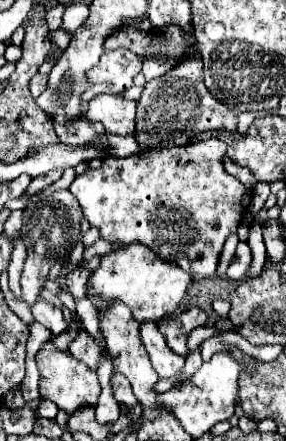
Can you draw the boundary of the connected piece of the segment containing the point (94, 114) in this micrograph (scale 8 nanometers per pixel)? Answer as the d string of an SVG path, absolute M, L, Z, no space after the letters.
M99 95L87 103L86 115L91 121L101 121L107 133L135 133L135 101L125 101L121 95Z

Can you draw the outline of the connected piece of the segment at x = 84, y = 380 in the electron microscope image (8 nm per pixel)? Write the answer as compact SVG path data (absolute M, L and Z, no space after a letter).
M51 339L41 347L35 361L37 361L39 373L41 373L41 379L39 379L41 397L53 401L61 411L71 415L81 405L95 405L97 403L97 397L101 393L97 373L91 371L87 365L79 363L77 359L73 359L67 351L59 351Z

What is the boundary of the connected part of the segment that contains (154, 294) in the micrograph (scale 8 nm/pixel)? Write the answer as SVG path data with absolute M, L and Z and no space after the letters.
M131 243L101 257L99 269L89 277L87 297L95 309L105 309L115 299L119 299L133 311L137 321L159 321L179 307L191 283L193 277L185 273L177 263L163 263L163 259L147 245Z

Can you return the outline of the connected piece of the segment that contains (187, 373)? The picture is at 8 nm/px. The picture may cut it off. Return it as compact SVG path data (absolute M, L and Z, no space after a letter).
M198 346L198 348L194 350L191 354L189 354L185 359L185 365L183 367L181 375L179 376L179 379L188 379L200 369L202 364L203 360L201 357L201 346Z

